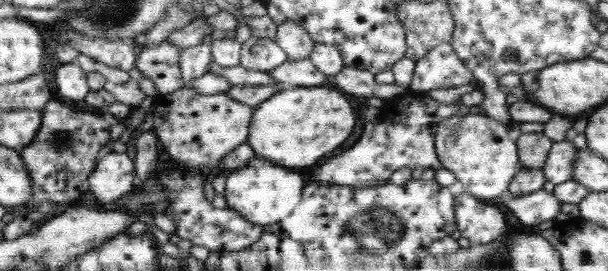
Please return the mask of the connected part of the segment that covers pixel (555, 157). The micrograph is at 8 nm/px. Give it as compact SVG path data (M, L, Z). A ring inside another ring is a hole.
M568 139L557 141L552 144L549 156L545 160L545 167L542 169L546 180L553 184L567 183L574 179L577 148Z

